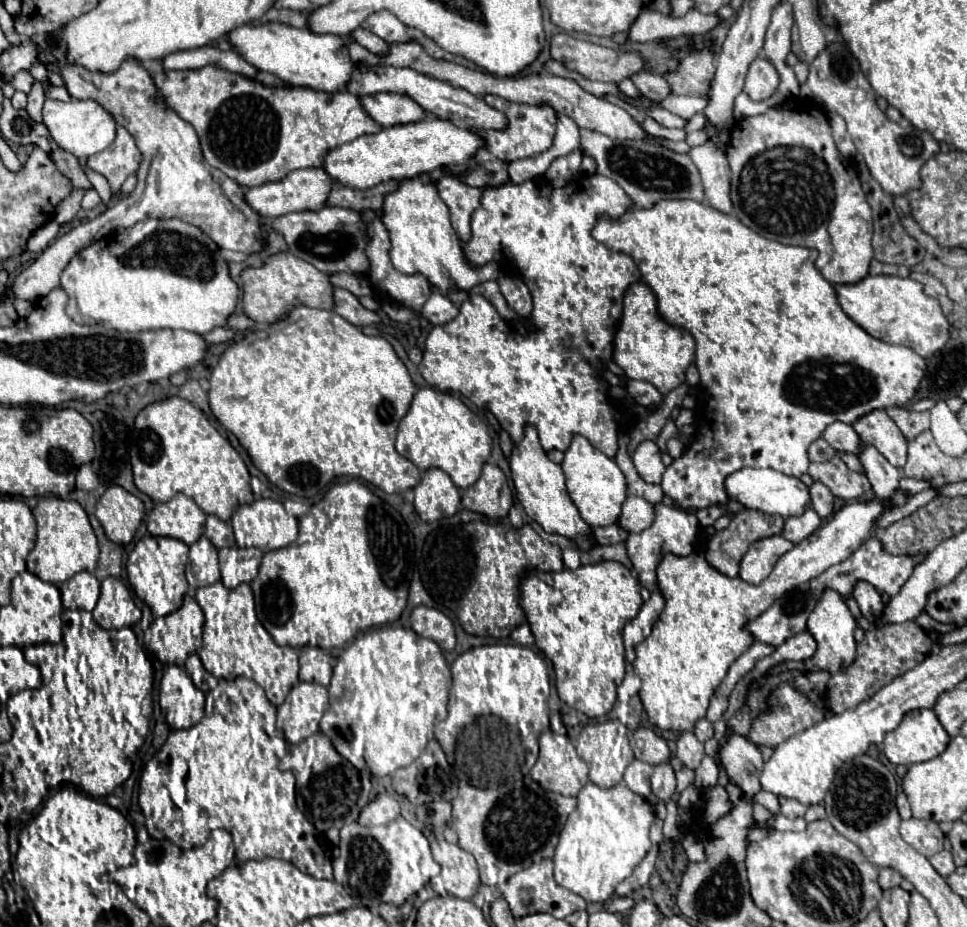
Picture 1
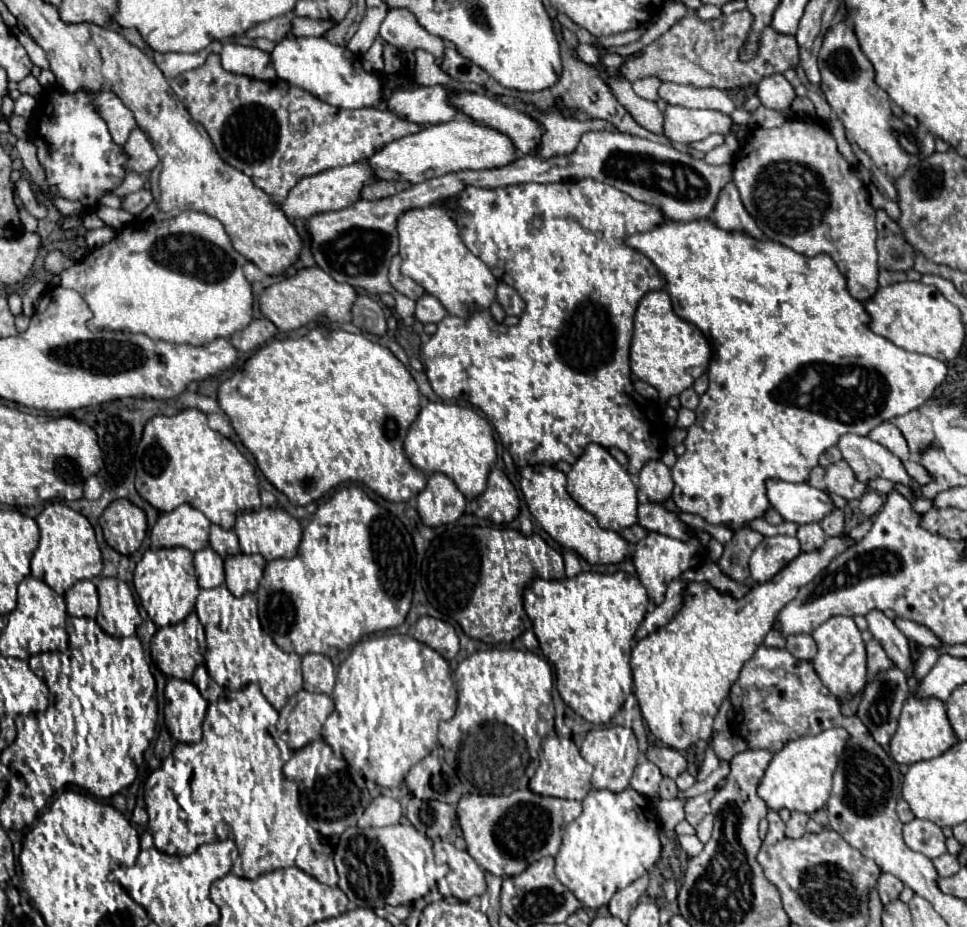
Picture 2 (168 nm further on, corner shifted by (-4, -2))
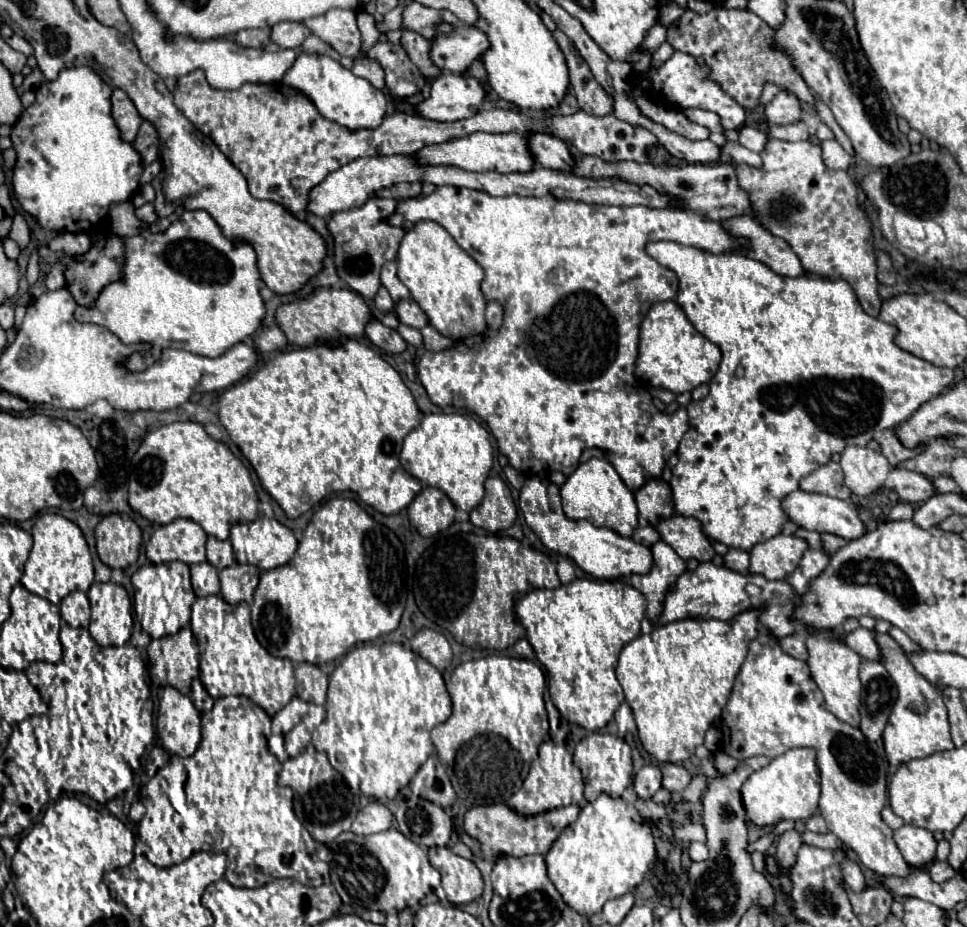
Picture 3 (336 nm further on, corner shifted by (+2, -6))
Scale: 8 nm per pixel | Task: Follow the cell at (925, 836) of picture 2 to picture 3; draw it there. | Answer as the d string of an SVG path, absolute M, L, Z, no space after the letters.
M904 824L894 832L894 842L904 860L914 868L926 868L936 858L936 840L926 828Z

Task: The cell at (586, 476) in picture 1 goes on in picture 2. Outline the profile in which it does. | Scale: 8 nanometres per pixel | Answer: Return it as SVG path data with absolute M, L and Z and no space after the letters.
M588 444L584 454L578 458L578 462L568 472L568 494L578 502L586 512L590 512L600 528L622 532L624 528L638 522L638 490L626 472L624 466L620 466L606 448L600 444Z

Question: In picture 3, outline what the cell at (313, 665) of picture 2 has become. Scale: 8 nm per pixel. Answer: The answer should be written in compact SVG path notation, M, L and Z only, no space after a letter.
M302 662L295 667L296 696L306 702L324 704L328 690L328 676L314 664Z

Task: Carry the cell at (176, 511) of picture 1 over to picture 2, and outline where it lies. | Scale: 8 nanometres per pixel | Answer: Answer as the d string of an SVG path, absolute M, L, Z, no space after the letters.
M182 504L170 514L162 514L150 530L151 546L155 548L186 548L198 552L208 546L210 520L196 508Z

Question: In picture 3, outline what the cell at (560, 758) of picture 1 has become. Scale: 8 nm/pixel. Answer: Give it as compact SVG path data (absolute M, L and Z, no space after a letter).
M544 740L540 744L540 756L532 762L528 778L524 780L522 788L508 800L508 806L512 806L518 814L538 814L552 808L582 802L584 802L584 780L580 768L576 768L572 762L572 754L564 746L558 746L552 740Z

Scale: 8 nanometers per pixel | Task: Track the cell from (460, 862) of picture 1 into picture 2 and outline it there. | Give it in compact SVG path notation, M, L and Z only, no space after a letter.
M434 840L434 856L436 862L448 864L450 872L446 874L446 880L450 884L452 894L458 900L470 900L472 896L480 896L486 892L486 880L484 870L476 864L476 860L464 852L456 850L448 840Z

